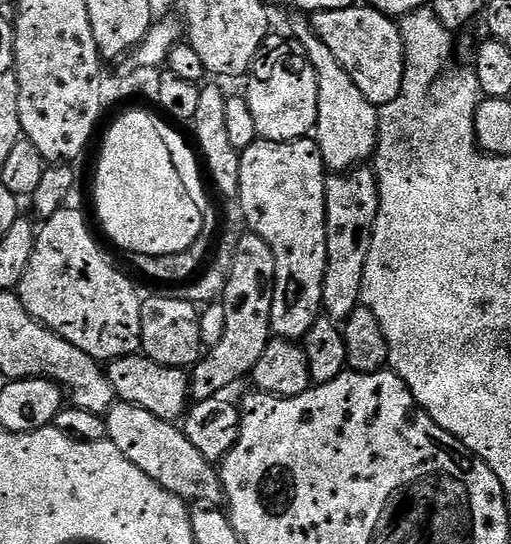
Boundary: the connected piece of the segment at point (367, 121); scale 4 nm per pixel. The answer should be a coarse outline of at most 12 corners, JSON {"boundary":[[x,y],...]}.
{"boundary":[[309,18],[289,34],[318,82],[312,138],[345,173],[378,150],[378,112]]}

